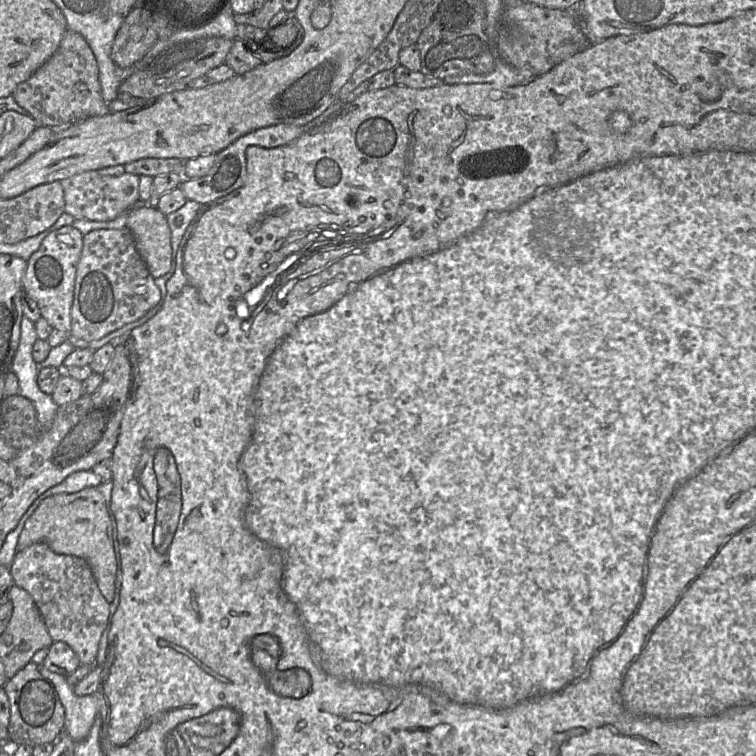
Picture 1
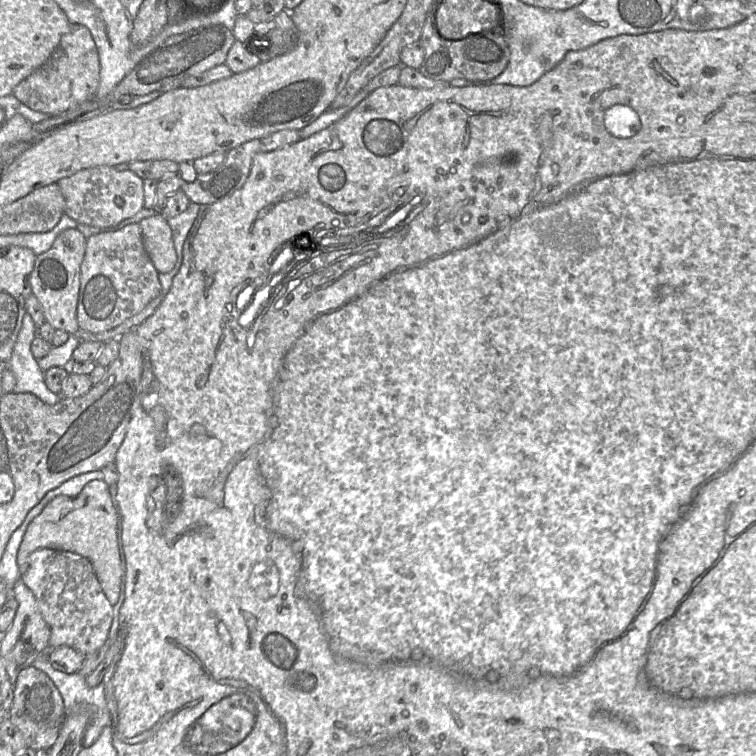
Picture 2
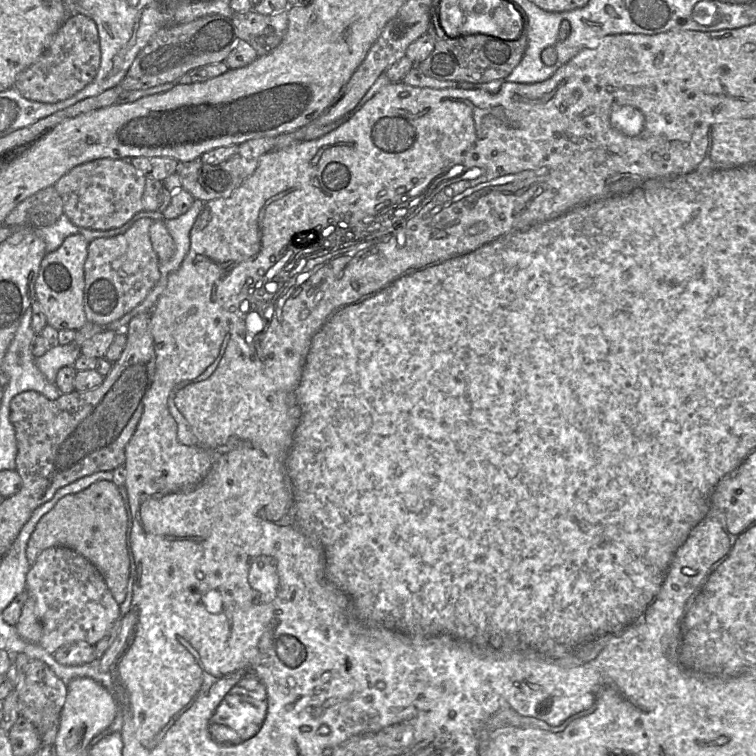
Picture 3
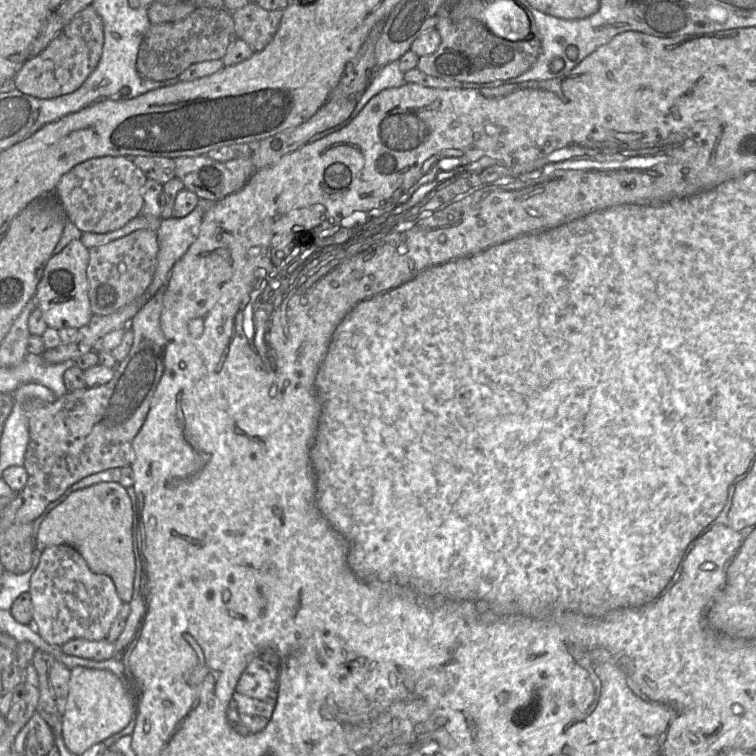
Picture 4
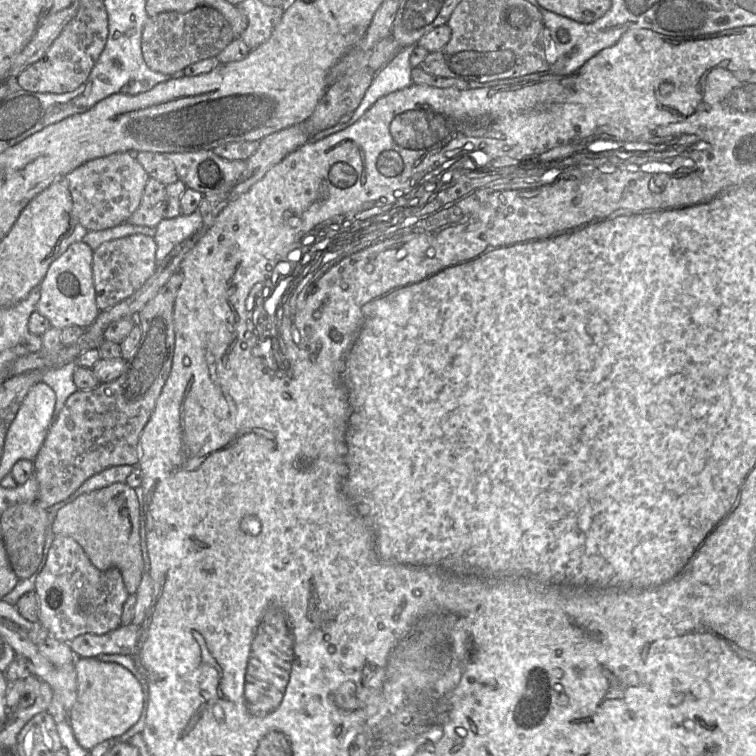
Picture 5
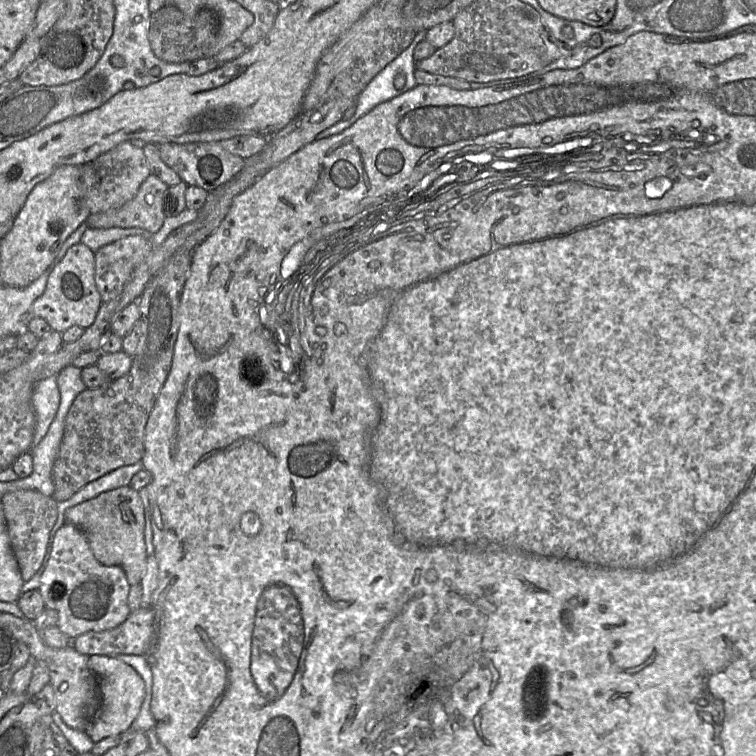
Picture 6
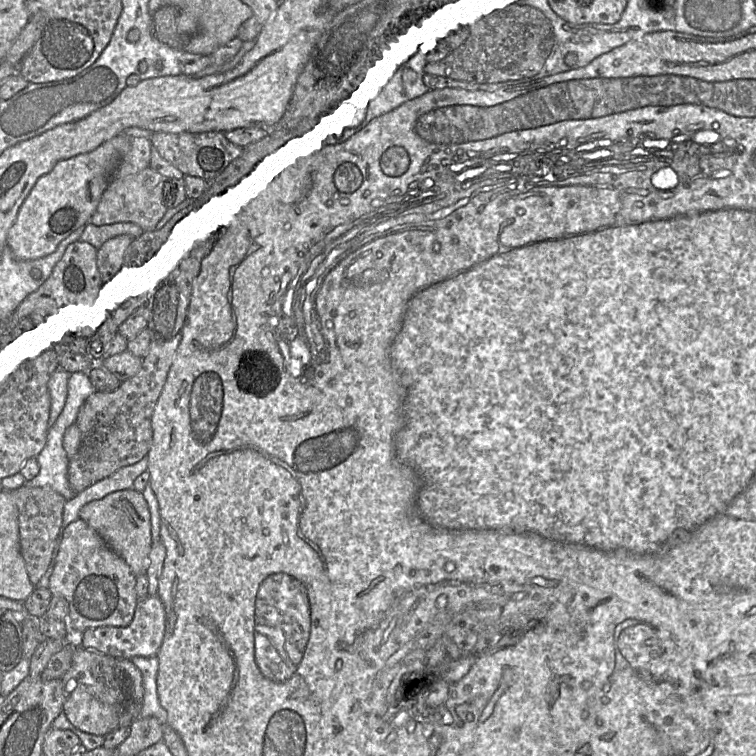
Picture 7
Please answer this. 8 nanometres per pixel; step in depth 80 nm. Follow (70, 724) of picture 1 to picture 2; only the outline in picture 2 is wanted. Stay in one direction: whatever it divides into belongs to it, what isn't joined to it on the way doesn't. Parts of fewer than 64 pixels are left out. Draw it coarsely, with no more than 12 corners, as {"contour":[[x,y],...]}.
{"contour":[[48,653],[33,666],[61,693],[65,713],[91,706],[83,747],[110,726],[104,686],[90,688],[78,672],[53,668]]}

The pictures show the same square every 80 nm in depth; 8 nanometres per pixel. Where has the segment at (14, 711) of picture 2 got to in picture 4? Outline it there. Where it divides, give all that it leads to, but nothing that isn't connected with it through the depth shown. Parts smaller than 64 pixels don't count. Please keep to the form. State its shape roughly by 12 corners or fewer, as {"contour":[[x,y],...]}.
{"contour":[[36,649],[38,713],[56,741],[69,694],[70,669]]}

